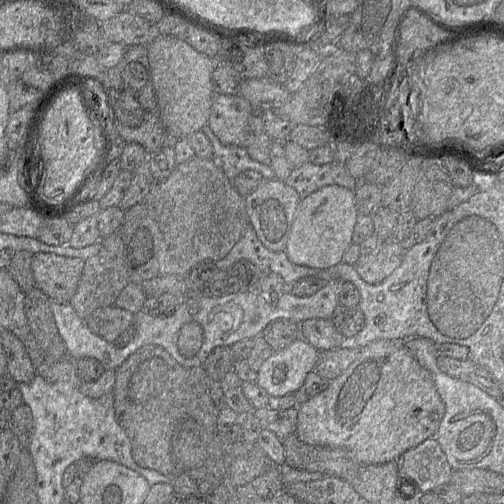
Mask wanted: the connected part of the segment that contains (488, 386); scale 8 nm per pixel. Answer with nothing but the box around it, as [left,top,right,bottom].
[437,357,501,398]

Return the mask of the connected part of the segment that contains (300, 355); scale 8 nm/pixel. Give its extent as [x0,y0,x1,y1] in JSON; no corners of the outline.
[256,337,319,397]

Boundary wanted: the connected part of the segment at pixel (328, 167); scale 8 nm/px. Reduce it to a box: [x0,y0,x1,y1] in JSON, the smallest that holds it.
[285,160,357,200]

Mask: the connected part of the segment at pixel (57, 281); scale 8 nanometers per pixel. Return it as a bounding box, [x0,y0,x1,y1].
[31,253,85,303]

